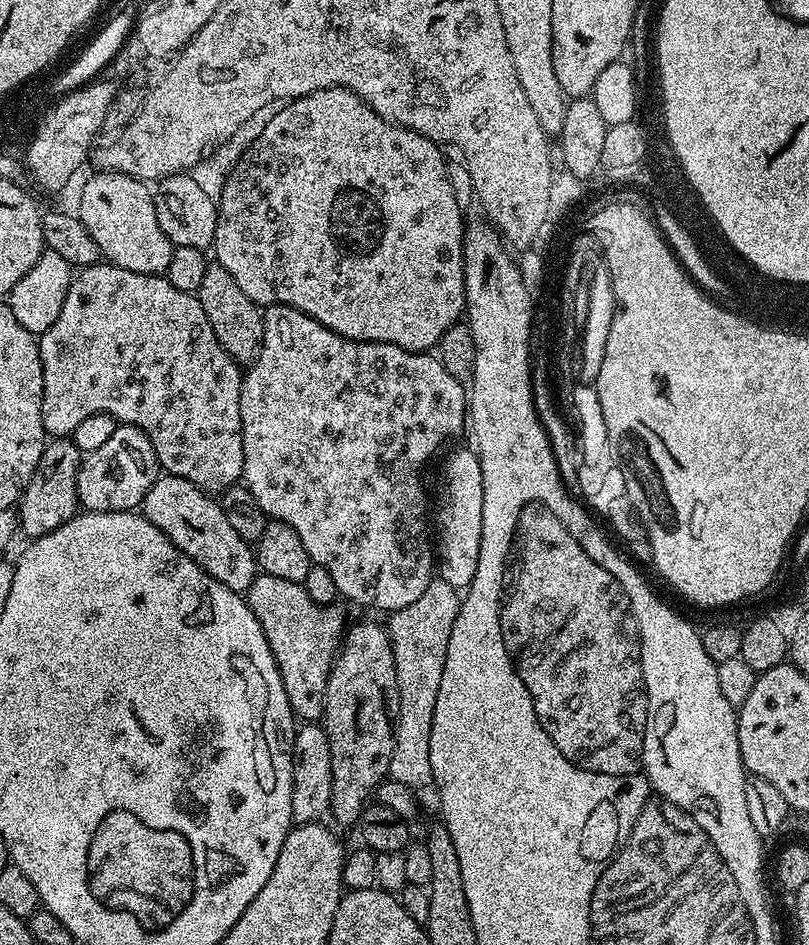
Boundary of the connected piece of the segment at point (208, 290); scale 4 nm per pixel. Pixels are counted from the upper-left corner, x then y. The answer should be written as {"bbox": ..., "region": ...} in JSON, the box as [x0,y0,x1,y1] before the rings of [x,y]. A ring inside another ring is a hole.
{"bbox":[194,263,264,366],"region":[[[209,263],[206,275],[202,278],[202,286],[194,293],[200,300],[206,318],[210,318],[210,326],[214,326],[214,334],[218,342],[230,354],[230,358],[241,366],[247,366],[260,351],[262,334],[264,333],[264,312],[261,305],[255,304],[240,289],[238,282],[222,267],[221,264]]]}

